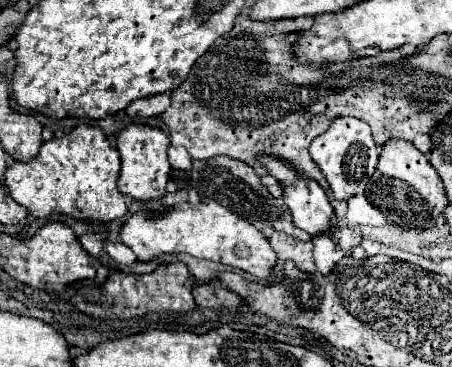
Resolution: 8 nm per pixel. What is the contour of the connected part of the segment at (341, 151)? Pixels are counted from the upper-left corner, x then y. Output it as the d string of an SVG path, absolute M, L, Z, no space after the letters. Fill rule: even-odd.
M340 116L330 122L330 128L316 136L310 144L310 156L320 166L336 200L348 200L356 194L362 194L370 182L374 168L378 164L378 146L372 140L370 126L364 120Z

